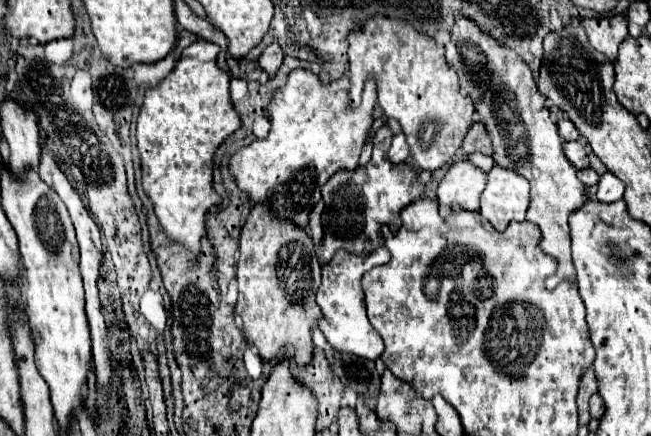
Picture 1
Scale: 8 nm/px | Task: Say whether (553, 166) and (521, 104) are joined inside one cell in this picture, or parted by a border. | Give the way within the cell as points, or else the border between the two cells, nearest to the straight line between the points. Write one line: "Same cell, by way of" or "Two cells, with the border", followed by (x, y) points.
Same cell, by way of (537, 138)

